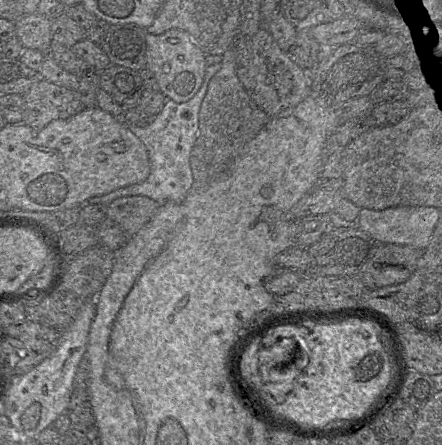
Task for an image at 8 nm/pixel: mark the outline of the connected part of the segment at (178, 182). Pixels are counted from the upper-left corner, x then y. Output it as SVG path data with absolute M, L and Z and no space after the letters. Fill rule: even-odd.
M221 64L207 66L203 83L194 97L184 103L167 100L162 110L154 117L149 126L136 127L127 125L128 129L143 143L148 152L150 161L149 176L141 183L122 187L104 195L91 197L86 201L86 204L108 205L113 200L125 196L146 196L158 204L167 202L181 203L185 199L193 188L190 154L197 139L200 107L206 95L209 81L220 68Z

